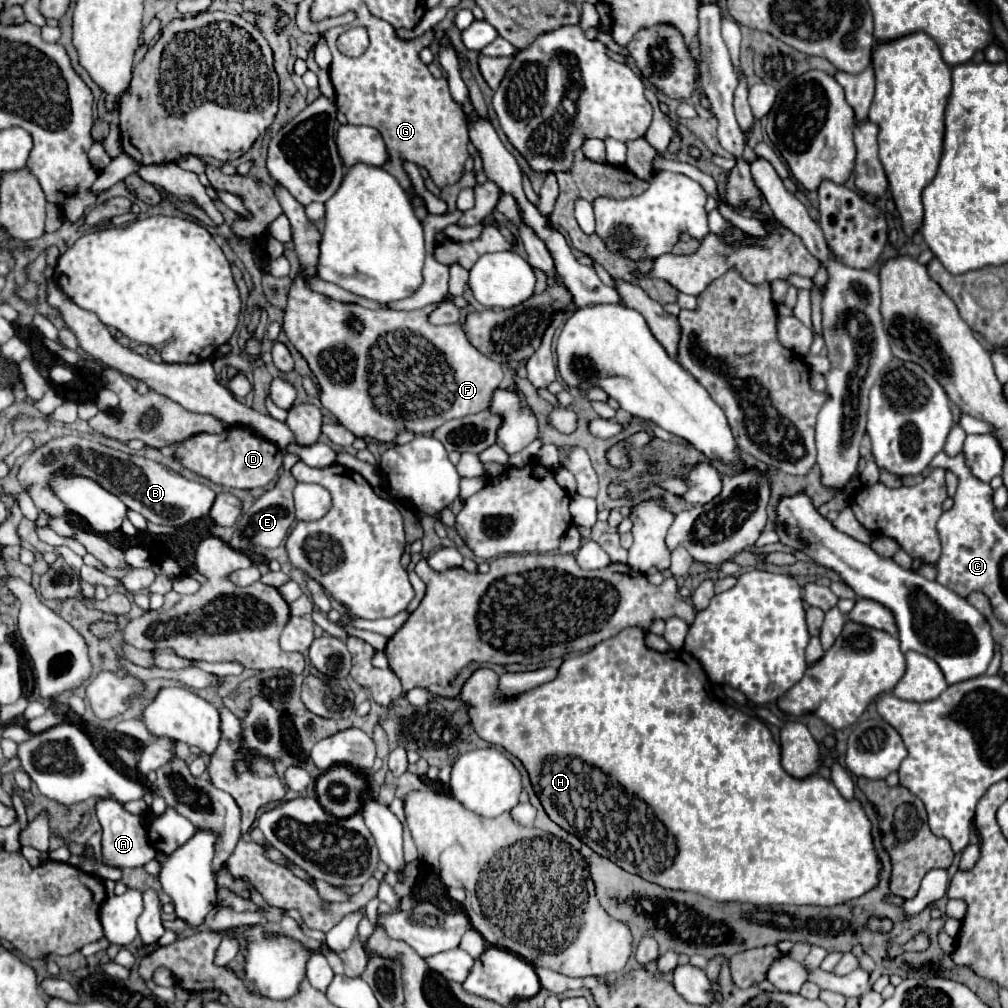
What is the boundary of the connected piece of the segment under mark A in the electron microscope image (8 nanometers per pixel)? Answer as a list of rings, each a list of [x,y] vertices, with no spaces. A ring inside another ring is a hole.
[[[100,798],[96,802],[96,816],[102,826],[102,858],[106,866],[112,868],[138,868],[154,860],[156,848],[148,844],[146,834],[146,820],[142,816],[134,816],[124,810],[124,806],[114,798]]]

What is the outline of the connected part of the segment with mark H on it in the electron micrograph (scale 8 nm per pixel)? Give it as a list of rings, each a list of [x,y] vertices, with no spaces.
[[[638,626],[624,628],[620,634],[600,642],[590,652],[580,656],[566,658],[554,680],[544,682],[534,690],[526,690],[516,698],[498,696],[498,674],[490,668],[478,668],[462,686],[462,692],[444,702],[448,712],[466,710],[470,718],[470,726],[474,732],[494,744],[512,752],[528,770],[532,788],[536,796],[542,800],[542,806],[552,822],[556,822],[566,832],[590,846],[596,854],[610,858],[614,864],[624,868],[626,872],[638,874],[648,882],[660,884],[672,890],[690,890],[710,900],[720,902],[750,902],[750,904],[816,904],[816,906],[832,906],[844,900],[852,900],[862,896],[878,882],[878,856],[874,852],[872,836],[870,836],[870,820],[866,818],[862,806],[852,800],[844,800],[832,780],[822,776],[810,776],[804,780],[796,780],[784,772],[781,765],[780,745],[774,742],[770,730],[756,716],[748,716],[730,704],[722,704],[714,692],[706,672],[700,668],[698,660],[692,654],[686,656],[682,650],[672,652],[656,652],[646,646],[644,630]]]

